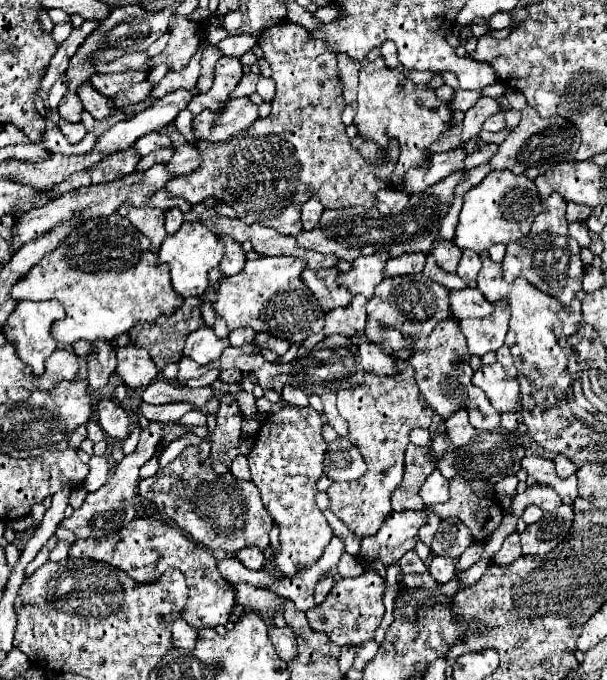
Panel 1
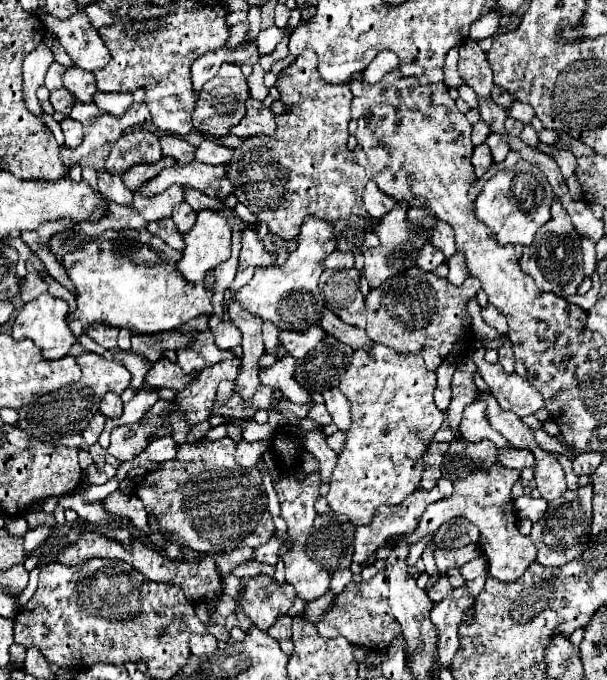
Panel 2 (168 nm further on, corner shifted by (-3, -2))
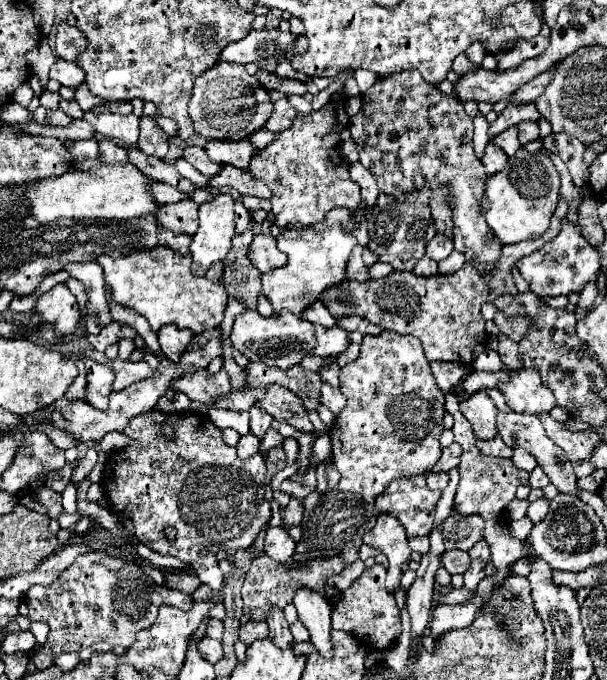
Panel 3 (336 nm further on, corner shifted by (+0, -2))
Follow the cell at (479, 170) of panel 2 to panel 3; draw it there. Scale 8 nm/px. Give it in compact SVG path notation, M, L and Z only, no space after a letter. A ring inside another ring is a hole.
M489 143L489 145L487 145L487 151L485 151L485 157L483 157L483 167L485 167L487 175L495 175L497 171L501 171L501 169L505 167L507 159L509 159L509 157L505 155L503 149L499 149L499 147L495 147L493 143Z

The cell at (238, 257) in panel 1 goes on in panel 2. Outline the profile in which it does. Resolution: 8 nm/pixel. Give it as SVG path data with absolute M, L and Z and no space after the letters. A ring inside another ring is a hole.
M250 229L244 231L240 243L242 243L242 249L240 249L238 271L244 271L246 267L268 267L268 265L274 265L276 255L264 251L264 245L258 239L256 231L250 231Z

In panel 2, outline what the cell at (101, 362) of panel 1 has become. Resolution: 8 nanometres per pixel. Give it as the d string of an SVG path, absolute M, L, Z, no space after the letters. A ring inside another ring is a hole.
M90 325L84 329L84 333L94 341L98 343L100 347L112 351L116 349L116 337L118 337L118 331L116 329L110 329L110 327L102 327L102 325Z

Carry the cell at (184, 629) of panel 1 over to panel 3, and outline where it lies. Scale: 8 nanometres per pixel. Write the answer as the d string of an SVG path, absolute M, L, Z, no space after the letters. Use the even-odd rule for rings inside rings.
M203 637L203 639L199 641L199 651L201 651L201 655L203 655L209 663L217 663L217 661L223 657L221 641L215 641L215 639L209 639L209 637Z

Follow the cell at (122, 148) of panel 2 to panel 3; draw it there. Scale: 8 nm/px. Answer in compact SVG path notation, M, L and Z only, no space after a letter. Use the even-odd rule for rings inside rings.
M143 117L137 147L145 155L155 155L155 157L163 159L167 153L167 147L169 147L169 135L151 117Z

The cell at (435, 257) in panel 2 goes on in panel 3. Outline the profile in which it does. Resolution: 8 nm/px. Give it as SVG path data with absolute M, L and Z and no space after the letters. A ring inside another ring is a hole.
M435 235L429 243L427 243L427 255L435 261L443 261L445 257L449 257L453 253L453 239L447 235Z

